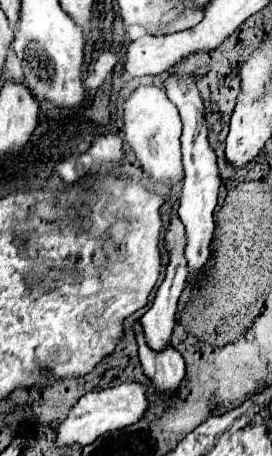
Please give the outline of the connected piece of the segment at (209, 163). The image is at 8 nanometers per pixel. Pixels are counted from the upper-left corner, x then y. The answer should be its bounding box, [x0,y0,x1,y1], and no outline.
[166,76,220,278]

